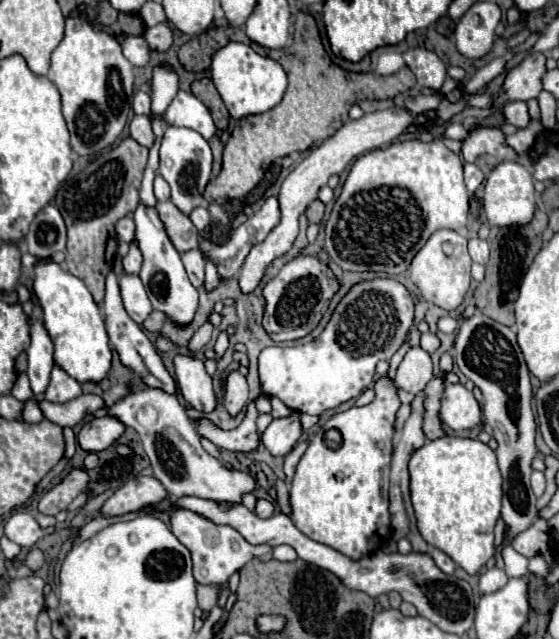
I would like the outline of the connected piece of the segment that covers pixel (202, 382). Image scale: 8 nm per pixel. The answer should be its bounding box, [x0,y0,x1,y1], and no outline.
[174,354,216,414]

